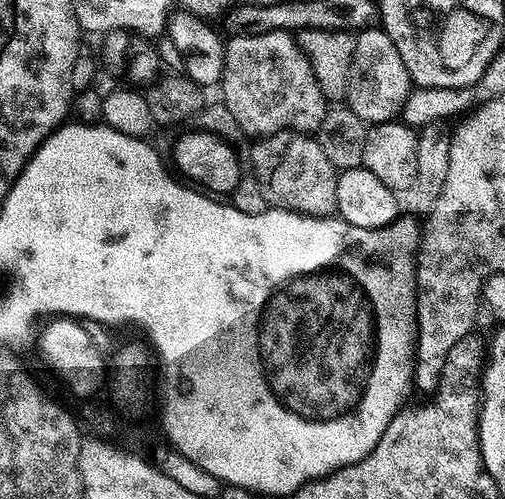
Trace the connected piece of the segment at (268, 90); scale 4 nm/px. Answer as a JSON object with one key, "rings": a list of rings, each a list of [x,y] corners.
{"rings":[[[289,32],[231,37],[225,41],[220,100],[232,110],[240,130],[250,138],[275,136],[287,130],[317,133],[328,101],[316,82],[316,74],[312,74],[308,58],[298,49],[297,39]]]}

